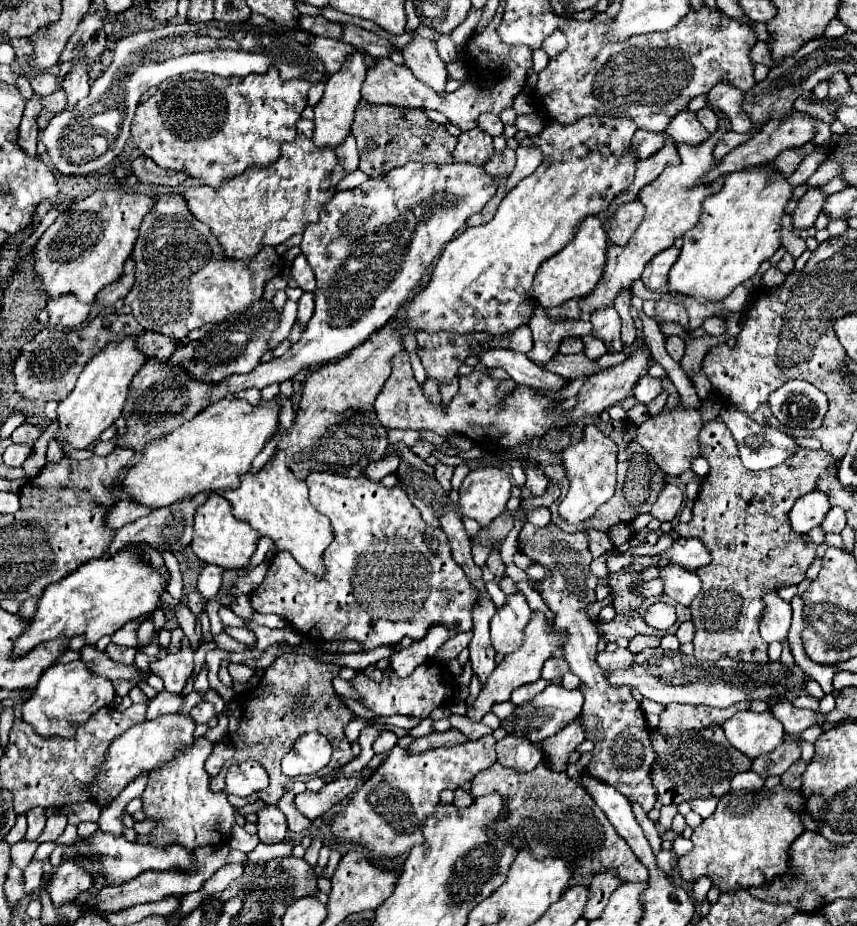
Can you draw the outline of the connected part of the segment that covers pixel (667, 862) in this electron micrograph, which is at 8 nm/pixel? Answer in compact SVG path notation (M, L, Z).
M661 850L655 858L657 858L657 866L661 870L671 872L675 868L675 854L673 854L673 850Z

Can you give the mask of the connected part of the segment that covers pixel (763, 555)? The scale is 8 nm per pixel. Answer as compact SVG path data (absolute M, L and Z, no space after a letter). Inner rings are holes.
M707 422L703 432L699 434L699 452L709 462L709 474L703 478L701 492L693 506L691 522L677 524L675 530L683 538L699 538L711 552L711 564L699 568L695 574L701 578L703 588L699 596L691 602L691 618L695 624L695 658L699 660L719 660L723 656L743 660L743 662L769 662L767 644L759 636L759 620L765 610L763 596L767 592L777 592L779 586L799 584L805 578L807 568L815 560L817 544L807 534L791 532L789 510L803 494L817 488L817 480L837 464L837 460L825 450L807 450L797 448L795 456L791 456L781 466L771 470L747 470L739 460L739 452L729 428L719 422Z

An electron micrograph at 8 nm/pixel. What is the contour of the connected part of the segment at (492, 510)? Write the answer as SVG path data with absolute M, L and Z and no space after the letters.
M495 466L471 470L459 488L461 514L477 520L485 528L493 518L503 514L509 496L511 478L505 470Z

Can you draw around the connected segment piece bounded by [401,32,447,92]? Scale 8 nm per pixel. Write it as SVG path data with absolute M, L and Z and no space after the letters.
M409 32L409 34L411 34L409 44L401 48L405 66L429 88L433 88L435 92L443 92L447 82L447 70L445 70L445 62L437 54L435 42L421 38L417 32Z

